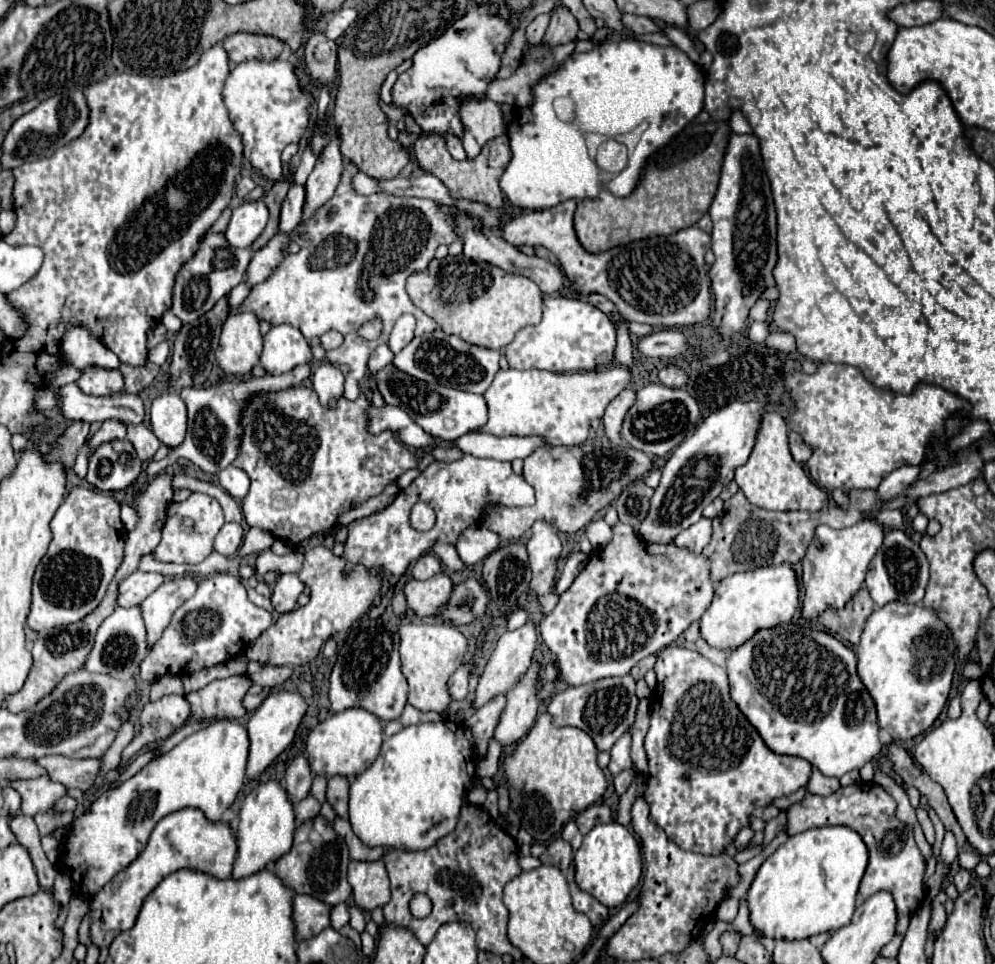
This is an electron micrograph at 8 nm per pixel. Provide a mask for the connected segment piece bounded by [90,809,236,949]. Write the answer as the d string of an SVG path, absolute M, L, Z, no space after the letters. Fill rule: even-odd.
M180 809L174 811L170 815L166 815L152 831L148 845L144 847L144 851L138 855L136 861L132 861L126 869L122 869L110 883L106 883L102 887L102 891L90 901L90 943L94 943L96 947L110 947L114 937L132 929L134 921L138 917L138 911L144 903L144 899L148 897L148 893L170 873L178 871L178 869L198 869L206 875L218 877L218 879L228 879L232 869L230 865L234 865L236 859L236 839L230 831L228 825L224 823L210 823L204 813L200 809Z

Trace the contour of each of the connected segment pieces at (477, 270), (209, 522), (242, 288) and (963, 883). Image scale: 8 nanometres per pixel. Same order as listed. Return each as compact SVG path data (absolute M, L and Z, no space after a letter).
M468 257L432 259L424 271L414 271L406 281L410 301L428 317L434 317L444 333L458 335L470 345L484 349L504 349L518 329L538 325L542 319L542 291L526 277L510 275L490 263L470 261Z
M192 493L184 503L172 503L168 507L168 519L162 529L162 541L152 551L152 555L158 561L200 563L210 553L214 553L214 539L222 525L224 525L224 513L218 501L204 493Z
M240 283L238 287L234 287L230 293L228 293L228 305L230 305L230 309L234 309L234 307L238 307L244 299L246 299L246 295L250 293L250 287L246 285L246 283Z
M960 869L956 875L954 875L954 885L958 889L958 893L964 893L970 885L970 879L972 879L972 873L966 871L966 869Z

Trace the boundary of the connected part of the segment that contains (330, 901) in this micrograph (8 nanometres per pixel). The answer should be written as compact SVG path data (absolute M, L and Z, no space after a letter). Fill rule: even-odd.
M316 817L300 825L290 853L286 853L276 861L274 873L294 893L314 895L320 901L326 901L326 905L334 907L346 901L352 893L346 881L346 867L348 867L346 843L342 841L342 837L334 833L334 829L322 817Z

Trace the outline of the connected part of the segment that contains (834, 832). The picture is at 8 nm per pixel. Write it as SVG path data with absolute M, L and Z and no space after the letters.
M818 827L790 837L758 867L748 889L746 905L752 927L764 937L786 937L786 941L838 931L852 919L866 865L866 845L848 827Z

